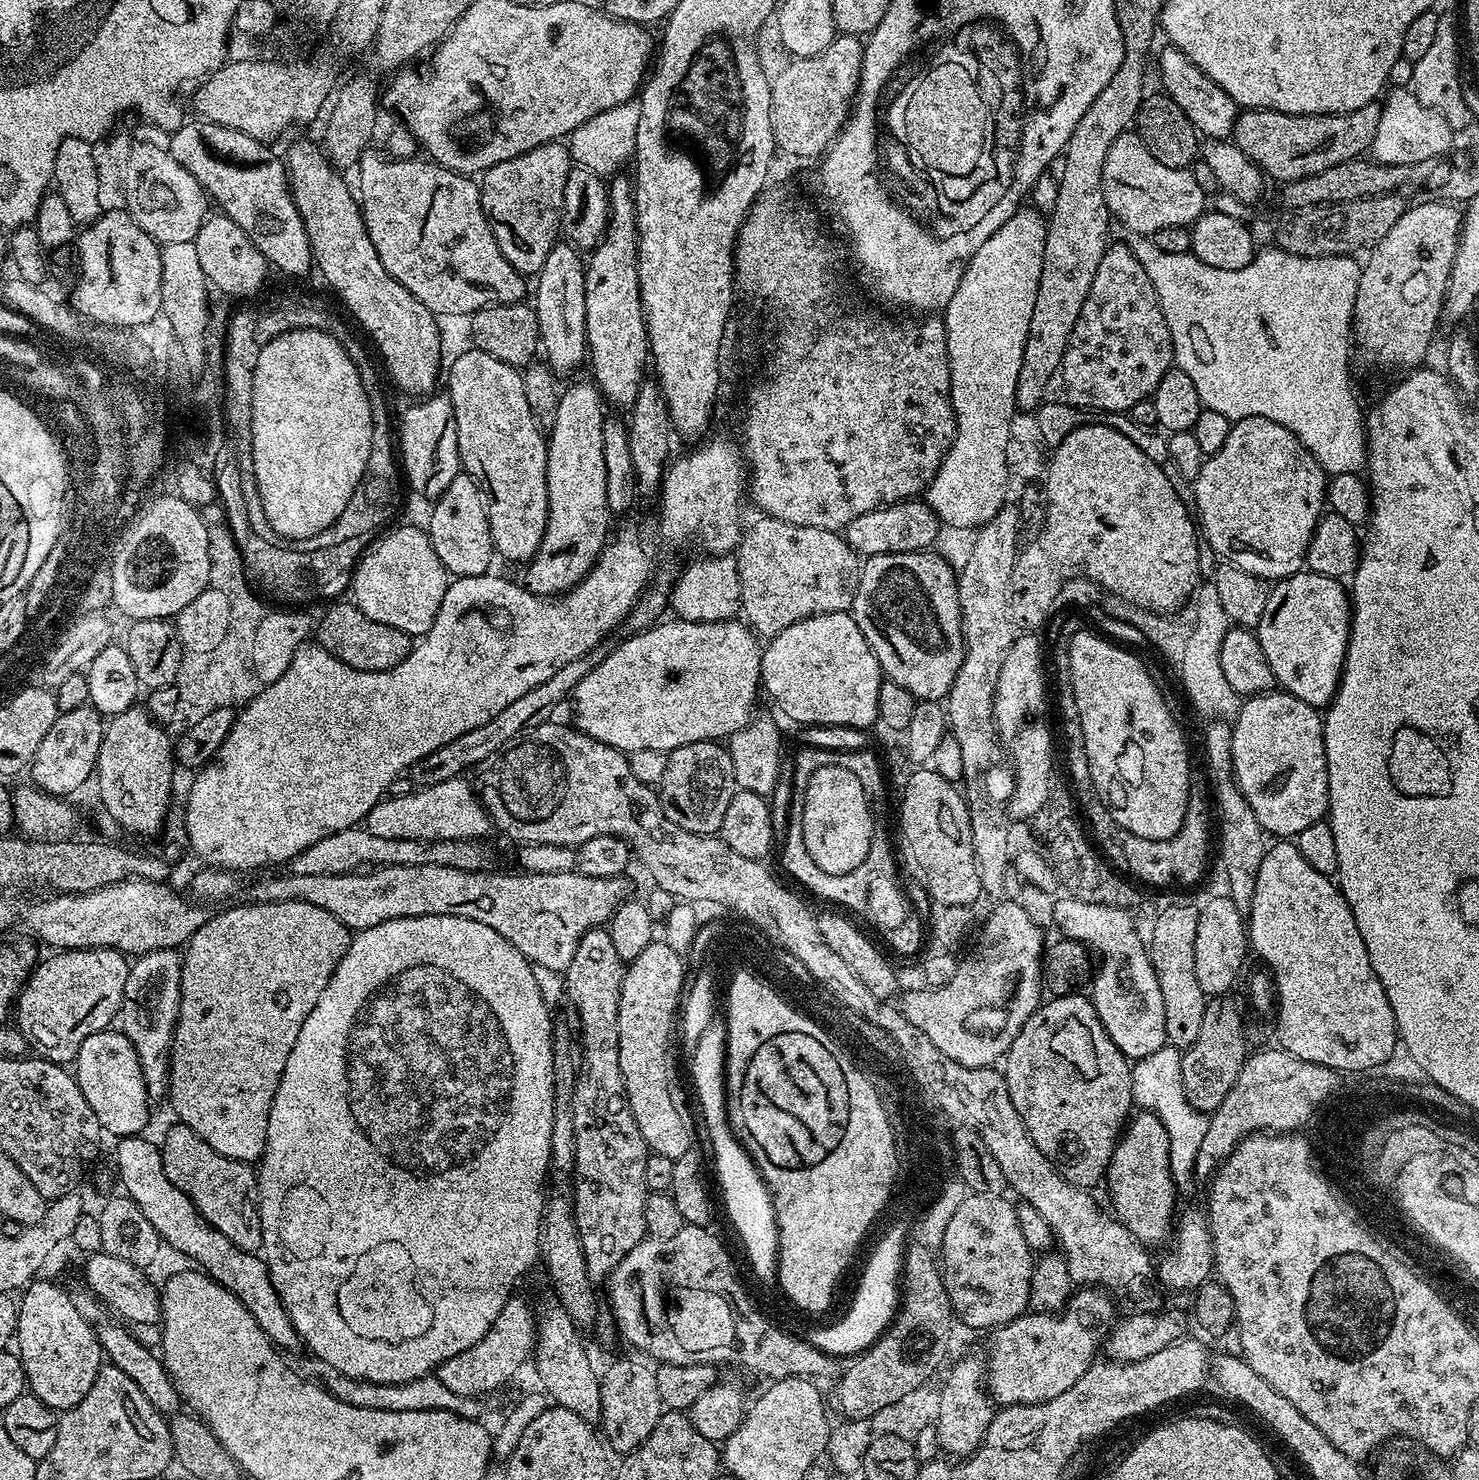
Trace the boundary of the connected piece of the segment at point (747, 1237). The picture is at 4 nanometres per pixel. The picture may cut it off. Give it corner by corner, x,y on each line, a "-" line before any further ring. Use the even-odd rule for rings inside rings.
734,1143
728,1144
728,1156
719,1156
714,1161
716,1167
716,1180
720,1183
720,1192
724,1195
724,1208
728,1211
728,1220
736,1227
740,1240
744,1243
744,1252
752,1263
752,1272
764,1284
775,1285
778,1280
778,1253
780,1241
776,1227
776,1207
772,1205
772,1193
768,1191
768,1185
764,1183
764,1177
756,1163
749,1156
746,1149
738,1150

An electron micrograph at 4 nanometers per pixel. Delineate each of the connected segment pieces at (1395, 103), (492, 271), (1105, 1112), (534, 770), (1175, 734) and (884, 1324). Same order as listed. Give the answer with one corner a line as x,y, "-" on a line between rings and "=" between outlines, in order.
1391,89
1381,107
1378,131
1370,149
1371,159
1384,165
1413,165
1448,154
1456,134
1441,112
1428,108
1409,89
=
369,150
361,154
358,165
360,172
360,192
358,188
358,203
361,212
364,214
364,225
370,234
370,242
374,242
374,250
378,250
378,258
382,258
382,266
386,266
393,278
402,282
426,310
430,310
437,318
444,316
464,316
473,314
482,310
484,307
490,307
492,304
519,304
525,299
524,284
525,277
506,262
506,258
498,250
498,242
488,225
488,215
484,212
484,207
480,201
480,185
471,176
463,176
461,172
451,172
448,168
442,167
435,162
429,162
424,158
389,158
383,151
375,152
=
1080,994
1045,999
1036,1012
1026,1018
1026,1026
1018,1030
1003,1057
1002,1075
1010,1102
1014,1102
1014,1110
1018,1110
1018,1118
1022,1118
1034,1146
1050,1158
1062,1178
1069,1180
1076,1188
1092,1190
1099,1180
1101,1183
1105,1179
1116,1142
1134,1108
1132,1064
1122,1050
1114,1046
1110,1034
1106,1034
1106,1026
1102,1026
1091,999
1087,995
1076,995
=
549,720
532,730
530,738
521,739
491,756
490,763
479,769
481,785
478,795
495,831
505,832
520,846
542,844
577,848
592,838
618,837
628,844
656,887
660,883
660,868
668,868
668,852
660,852
660,848
664,848
664,844
668,844
668,836
676,836
676,832
680,832
676,840
684,844
690,832
666,818
659,793
638,778
629,760
625,753
590,738
573,725
=
1089,630
1074,633
1068,640
1068,656
1070,660
1070,678
1073,682
1074,702
1079,712
1079,723
1082,734
1085,735
1086,758
1089,759
1090,774
1092,775
1095,793
1108,808
1108,815
1111,823
1116,823
1118,827
1125,828
1123,831
1129,836
1138,838
1150,838
1151,840
1165,840
1171,836
1176,836
1186,818
1186,806
1188,798
1188,777
1190,766
1188,766
1188,744
1184,741
1182,724
1174,720
1170,714
1169,707
1166,706
1165,699
1160,693
1161,685
1156,684
1154,677
1148,673
1148,668
1132,652
1127,652
1124,648
1119,648
1116,644
1111,644
1108,640
1103,640
1100,636
1095,636
=
886,1236
886,1240
880,1240
880,1248
876,1250
876,1254
871,1254
868,1257
870,1266
861,1267
861,1276
844,1316
832,1326
826,1328
818,1326
804,1334
809,1344
831,1357
848,1356
847,1358
852,1358
860,1355
888,1328
896,1315
897,1308
899,1308
899,1280
903,1268
898,1264
898,1256
894,1258
894,1238

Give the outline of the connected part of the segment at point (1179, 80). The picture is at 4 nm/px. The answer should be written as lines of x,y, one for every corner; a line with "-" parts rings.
1164,46
1161,50
1160,80
1164,83
1163,91
1182,108
1201,137
1227,141
1235,133
1238,105
1234,98
1230,98
1214,78
1206,78
1206,74
1202,74
1202,70
1182,54
1182,50
1171,46

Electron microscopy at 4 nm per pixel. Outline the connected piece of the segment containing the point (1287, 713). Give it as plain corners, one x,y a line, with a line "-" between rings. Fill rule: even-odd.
1283,690
1263,692
1241,703
1231,727
1235,782
1269,837
1295,838
1306,826
1325,819
1328,767
1324,721
1314,706

